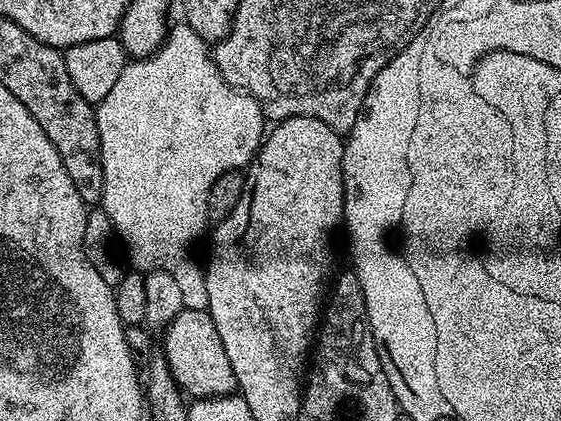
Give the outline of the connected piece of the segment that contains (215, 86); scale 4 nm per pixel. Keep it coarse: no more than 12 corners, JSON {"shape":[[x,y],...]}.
{"shape":[[184,21],[96,105],[101,210],[208,308],[216,181],[268,120]]}

